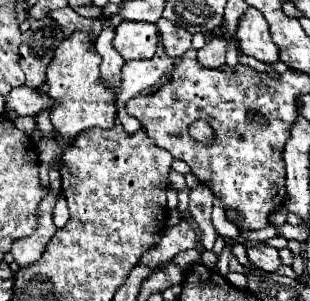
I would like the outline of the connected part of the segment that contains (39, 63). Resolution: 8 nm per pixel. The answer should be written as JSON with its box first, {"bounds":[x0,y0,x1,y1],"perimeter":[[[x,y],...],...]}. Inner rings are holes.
{"bounds":[19,16,65,88],"perimeter":[[[49,16],[35,20],[29,30],[23,32],[19,46],[19,66],[27,76],[25,86],[39,88],[45,84],[47,66],[53,60],[57,44],[61,44],[63,38],[65,34]]]}

